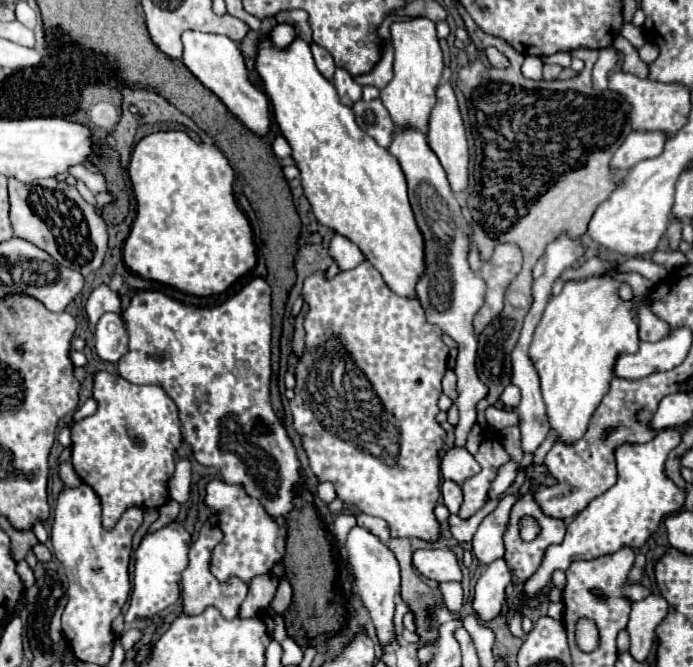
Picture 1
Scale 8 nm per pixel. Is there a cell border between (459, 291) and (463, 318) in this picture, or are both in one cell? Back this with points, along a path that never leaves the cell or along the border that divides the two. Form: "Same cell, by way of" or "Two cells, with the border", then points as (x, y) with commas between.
Same cell, by way of (455, 306)

